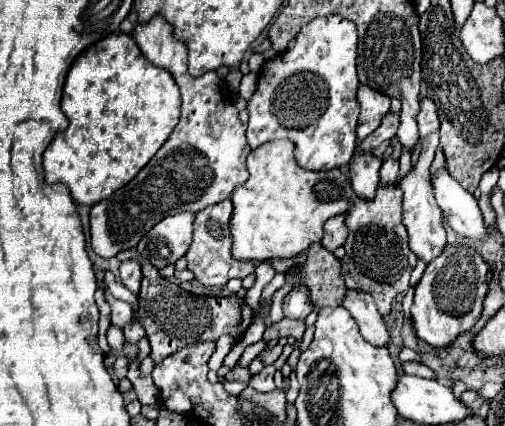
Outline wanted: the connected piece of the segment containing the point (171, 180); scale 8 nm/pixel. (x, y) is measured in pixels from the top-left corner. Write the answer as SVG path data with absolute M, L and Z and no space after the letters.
M154 16L148 24L138 24L134 28L134 40L154 66L166 68L172 74L182 96L182 118L164 146L134 180L114 192L108 200L92 206L90 244L102 258L114 258L118 252L134 248L158 220L164 220L170 214L196 214L210 204L230 198L234 188L242 186L250 176L246 156L252 148L246 142L246 126L238 118L226 82L216 71L196 78L190 76L186 70L186 44L174 40L170 24L160 16Z

